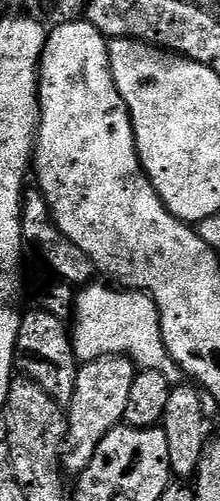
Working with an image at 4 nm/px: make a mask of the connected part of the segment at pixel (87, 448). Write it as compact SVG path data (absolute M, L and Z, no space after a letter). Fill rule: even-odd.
M103 356L79 365L74 398L67 405L68 438L62 449L62 468L65 473L79 474L90 466L94 450L106 438L106 434L123 421L126 401L130 399L130 386L134 386L138 368L127 356Z

